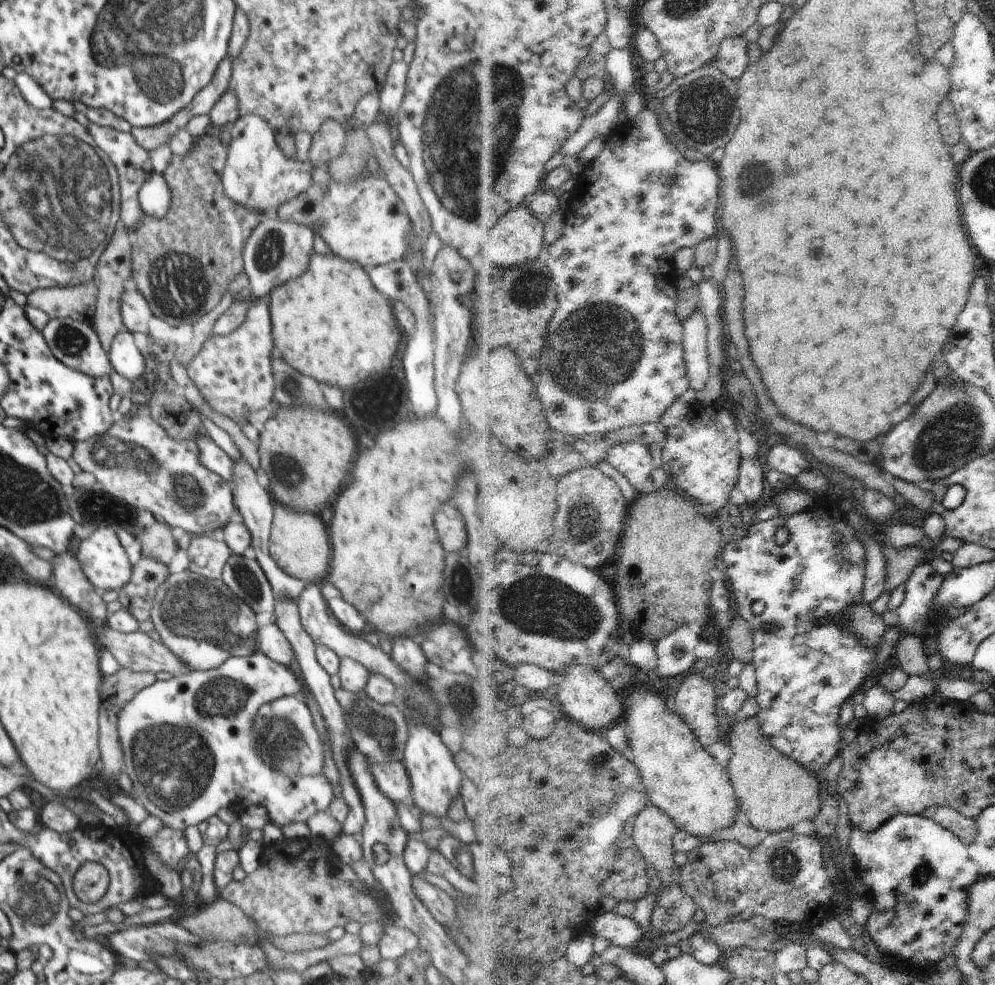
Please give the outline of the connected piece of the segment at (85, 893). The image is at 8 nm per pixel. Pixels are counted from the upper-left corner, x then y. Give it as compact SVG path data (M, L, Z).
M92 861L84 862L73 877L74 895L82 903L96 903L107 892L109 886L108 872Z

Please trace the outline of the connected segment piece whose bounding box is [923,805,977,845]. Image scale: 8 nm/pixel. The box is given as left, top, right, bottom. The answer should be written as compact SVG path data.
M937 805L925 810L923 816L952 832L964 844L971 844L975 840L977 829L974 817L966 817L952 808Z

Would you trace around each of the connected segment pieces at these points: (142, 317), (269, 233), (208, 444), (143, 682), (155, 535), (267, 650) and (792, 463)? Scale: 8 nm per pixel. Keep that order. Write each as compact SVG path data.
M136 288L132 290L125 290L120 296L121 316L123 318L124 326L134 332L140 334L149 334L148 326L150 326L150 318L153 314L146 298Z
M276 211L264 214L243 250L243 271L248 276L251 294L247 299L234 300L226 314L222 315L212 328L211 336L224 336L236 330L244 322L248 308L254 302L268 299L274 288L302 276L308 270L310 256L314 252L314 235L315 232L307 226L296 222L282 222Z
M196 434L194 442L200 449L200 462L208 467L208 470L220 474L226 482L233 484L234 474L232 474L233 460L212 440L208 434Z
M119 669L116 673L103 676L99 685L99 696L101 700L99 710L99 742L98 747L102 760L102 776L104 781L116 781L120 774L125 771L125 757L120 743L118 731L118 716L122 708L136 697L139 691L151 686L157 678L150 672L131 672L127 669Z
M160 520L155 524L149 528L149 531L146 530L146 542L144 542L142 555L146 558L154 558L169 567L179 550L178 545L170 532L171 526Z
M276 624L260 626L256 630L256 645L260 653L284 666L289 667L290 662L296 660L292 644Z
M780 444L768 453L768 466L772 470L788 474L796 479L810 466L810 460L804 456L802 450L792 448L790 444Z

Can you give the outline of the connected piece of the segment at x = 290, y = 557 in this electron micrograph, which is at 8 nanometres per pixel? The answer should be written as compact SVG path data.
M271 496L274 506L269 551L280 570L301 581L325 582L331 561L331 542L328 527L319 515L296 512L278 504Z

